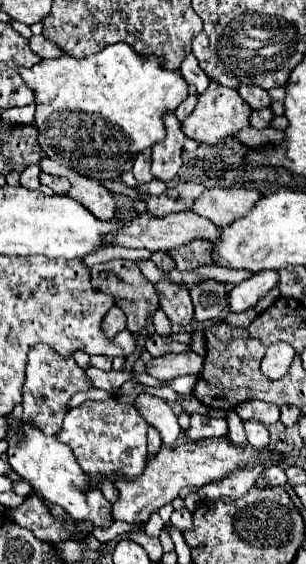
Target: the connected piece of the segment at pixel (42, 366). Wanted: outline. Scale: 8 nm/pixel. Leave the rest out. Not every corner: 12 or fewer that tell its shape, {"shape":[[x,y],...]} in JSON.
{"shape":[[50,346],[28,352],[24,422],[62,426],[68,400],[90,378]]}

